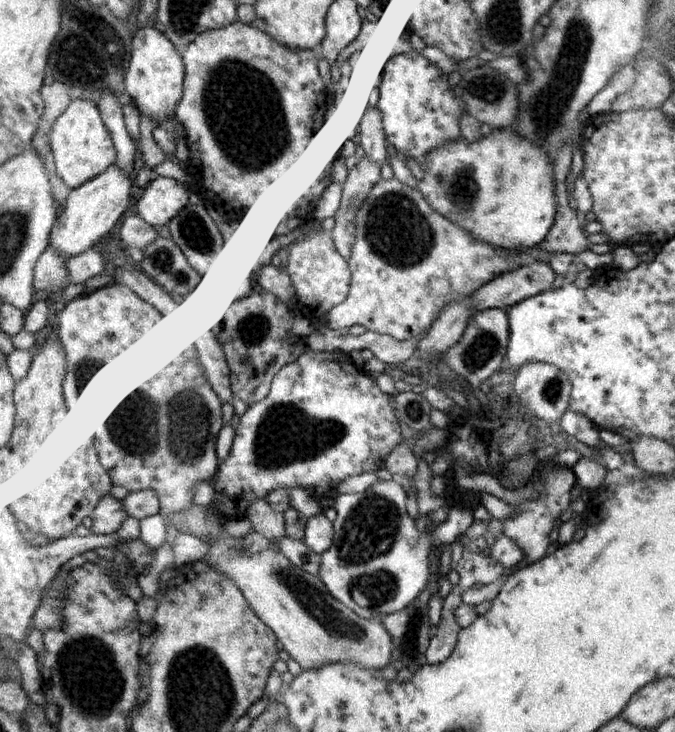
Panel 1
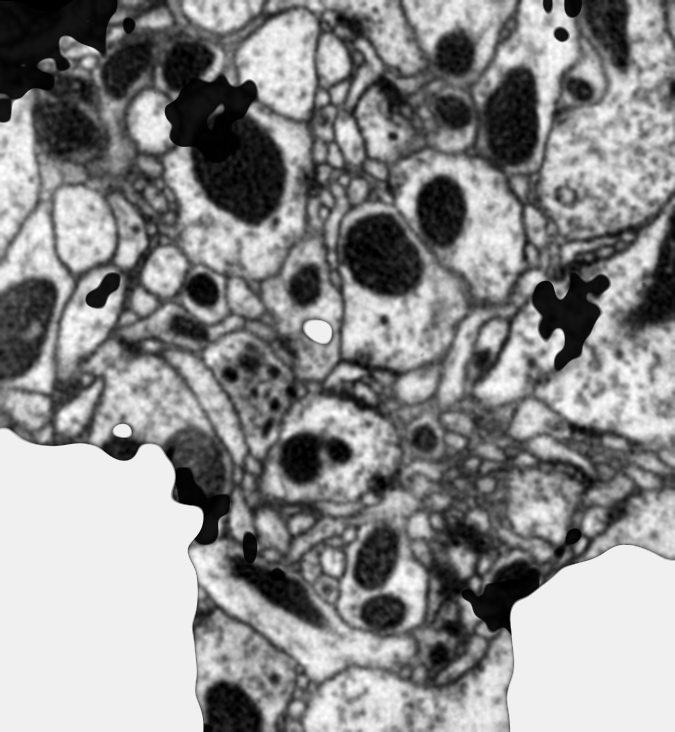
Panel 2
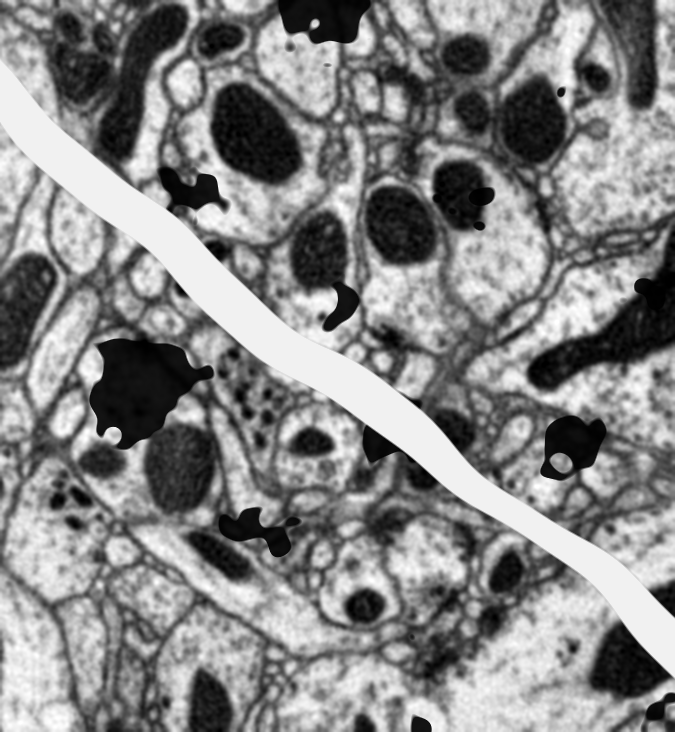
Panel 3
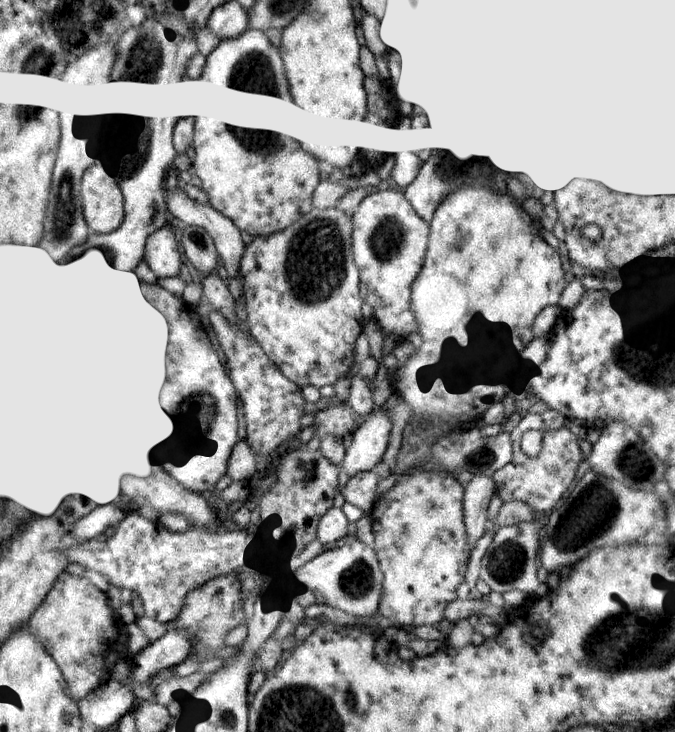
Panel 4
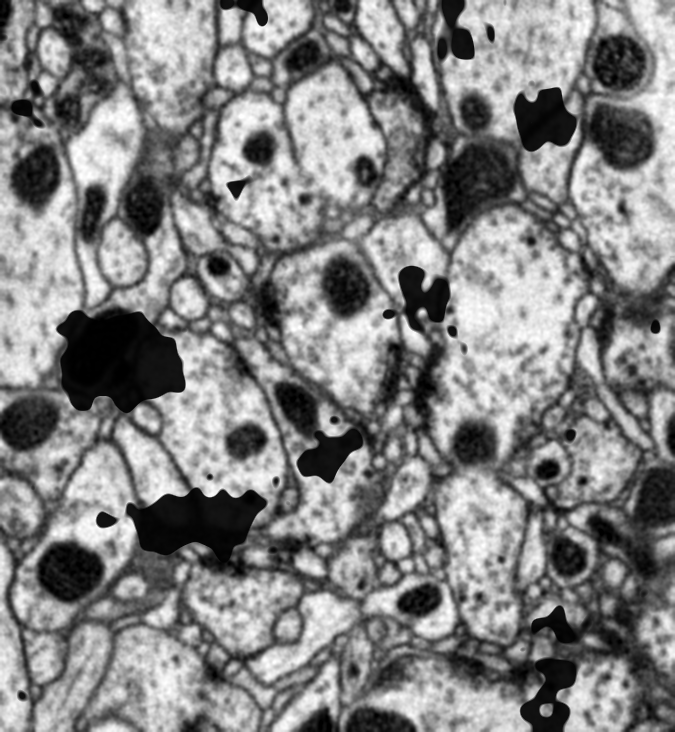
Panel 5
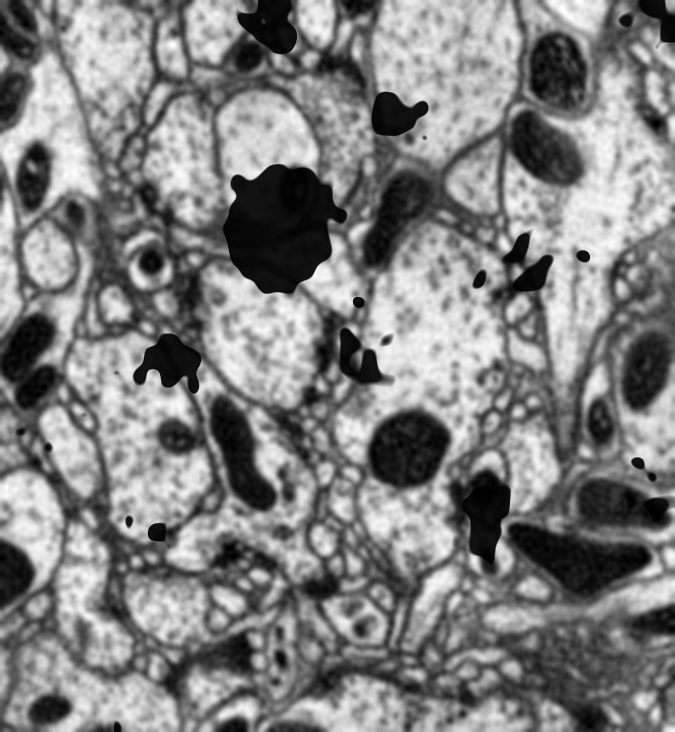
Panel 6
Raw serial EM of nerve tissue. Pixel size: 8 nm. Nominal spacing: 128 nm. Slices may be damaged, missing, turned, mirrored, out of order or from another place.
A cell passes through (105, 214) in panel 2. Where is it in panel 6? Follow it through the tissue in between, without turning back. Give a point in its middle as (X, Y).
(48, 254)

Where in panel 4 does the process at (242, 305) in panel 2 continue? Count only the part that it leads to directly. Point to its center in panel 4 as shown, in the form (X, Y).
(228, 239)

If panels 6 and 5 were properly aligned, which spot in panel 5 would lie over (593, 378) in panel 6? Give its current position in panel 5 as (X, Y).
(666, 366)

